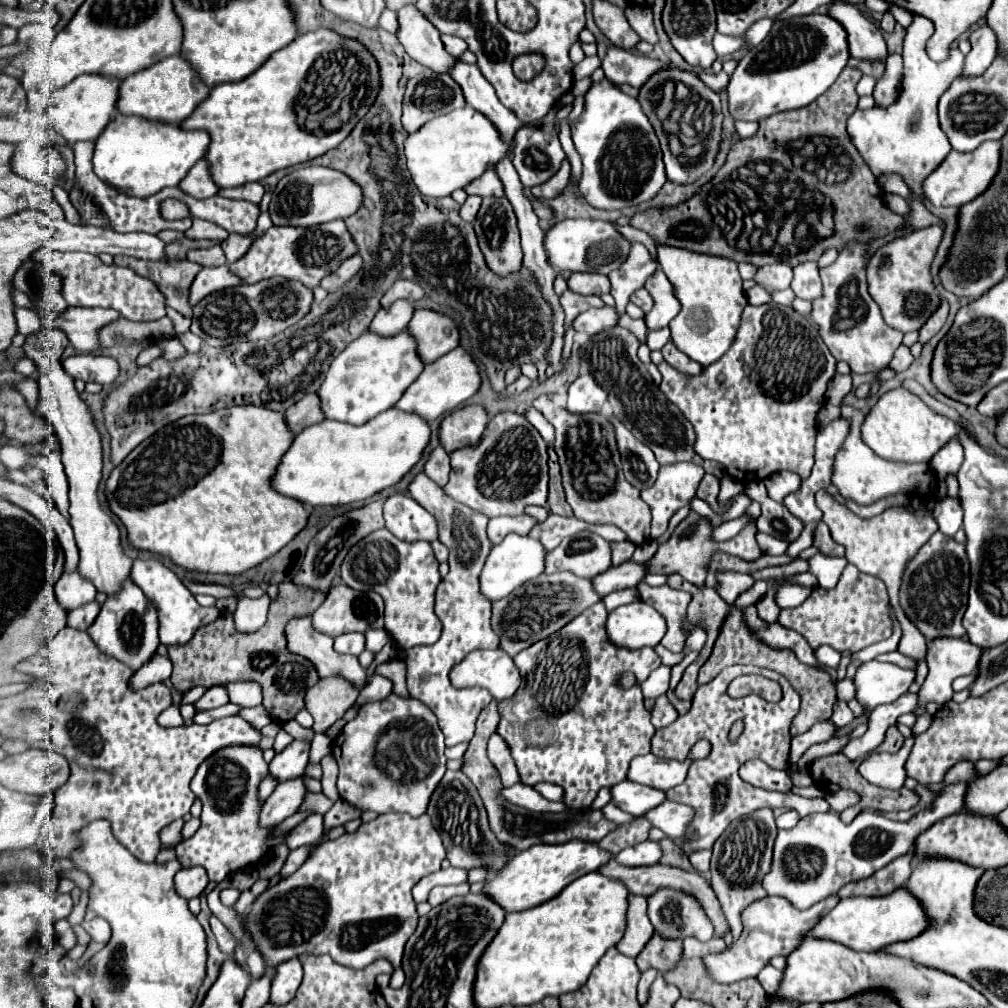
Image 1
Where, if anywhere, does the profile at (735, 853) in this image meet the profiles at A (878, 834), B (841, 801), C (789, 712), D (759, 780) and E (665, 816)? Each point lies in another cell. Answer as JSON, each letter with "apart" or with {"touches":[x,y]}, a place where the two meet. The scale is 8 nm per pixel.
{"A":{"touches":[771,864]},"B":"apart","C":{"touches":[738,818]},"D":"apart","E":"apart"}

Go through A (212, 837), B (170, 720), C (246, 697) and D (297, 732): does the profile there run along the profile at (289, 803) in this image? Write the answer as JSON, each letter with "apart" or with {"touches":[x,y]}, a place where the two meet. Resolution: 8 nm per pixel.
{"A":{"touches":[260,817]},"B":"apart","C":"apart","D":"apart"}

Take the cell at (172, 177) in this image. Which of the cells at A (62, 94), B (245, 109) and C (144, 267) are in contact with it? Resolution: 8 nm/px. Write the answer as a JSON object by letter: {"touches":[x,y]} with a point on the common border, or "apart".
{"A":{"touches":[106,126]},"B":{"touches":[200,129]},"C":"apart"}

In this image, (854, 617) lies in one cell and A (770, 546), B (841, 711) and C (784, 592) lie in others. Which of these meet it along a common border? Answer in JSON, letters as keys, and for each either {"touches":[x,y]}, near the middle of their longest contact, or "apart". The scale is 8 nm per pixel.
{"A":"apart","B":"apart","C":{"touches":[800,604]}}

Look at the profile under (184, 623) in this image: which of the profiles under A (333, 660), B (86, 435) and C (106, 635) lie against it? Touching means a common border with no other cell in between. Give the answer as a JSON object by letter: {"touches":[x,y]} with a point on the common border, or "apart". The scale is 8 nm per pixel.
{"A":"apart","B":{"touches":[130,568]},"C":{"touches":[152,603]}}

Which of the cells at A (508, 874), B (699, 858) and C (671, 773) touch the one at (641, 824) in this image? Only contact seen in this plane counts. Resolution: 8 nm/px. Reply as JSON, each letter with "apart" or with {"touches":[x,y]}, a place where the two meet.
{"A":{"touches":[605,849]},"B":"apart","C":"apart"}

